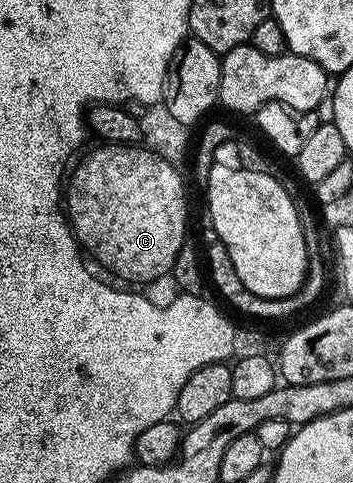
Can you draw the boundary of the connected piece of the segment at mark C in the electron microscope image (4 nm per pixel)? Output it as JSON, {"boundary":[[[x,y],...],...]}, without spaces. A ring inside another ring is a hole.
{"boundary":[[[112,144],[98,145],[98,150],[93,150],[77,167],[73,170],[73,179],[68,179],[67,193],[64,195],[63,202],[67,207],[67,217],[69,224],[73,228],[74,234],[77,235],[78,243],[82,247],[89,246],[89,250],[110,270],[113,274],[118,274],[121,278],[126,278],[129,282],[153,282],[156,278],[161,278],[172,271],[175,264],[175,256],[179,256],[179,248],[187,240],[185,234],[185,186],[181,183],[181,174],[176,165],[161,159],[159,155],[153,154],[152,151],[142,148],[137,144],[128,146],[114,146]]]}

